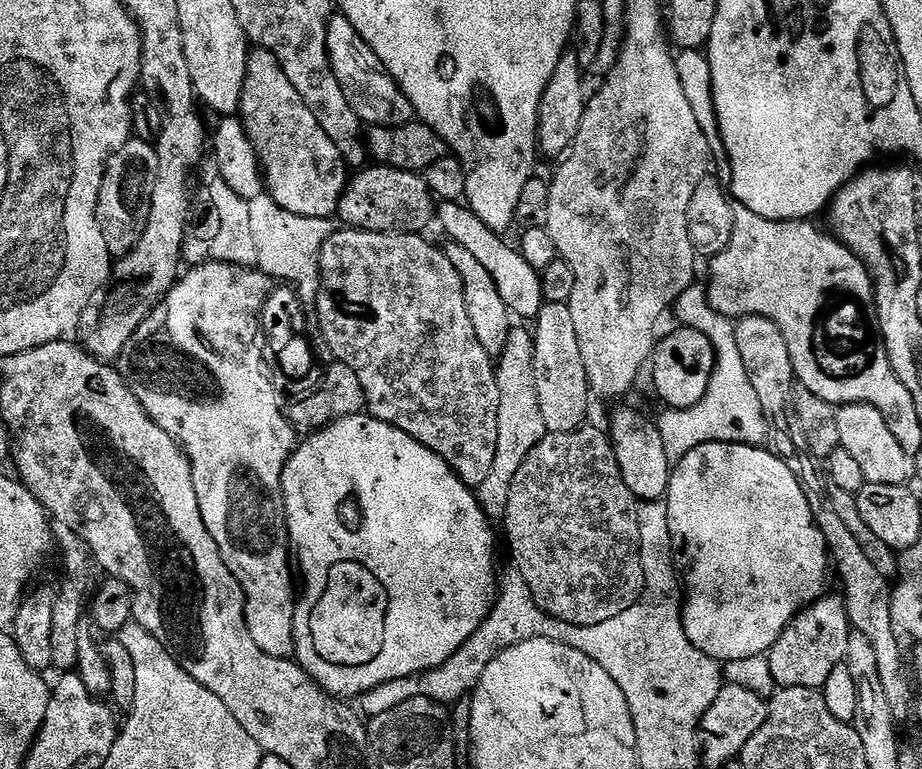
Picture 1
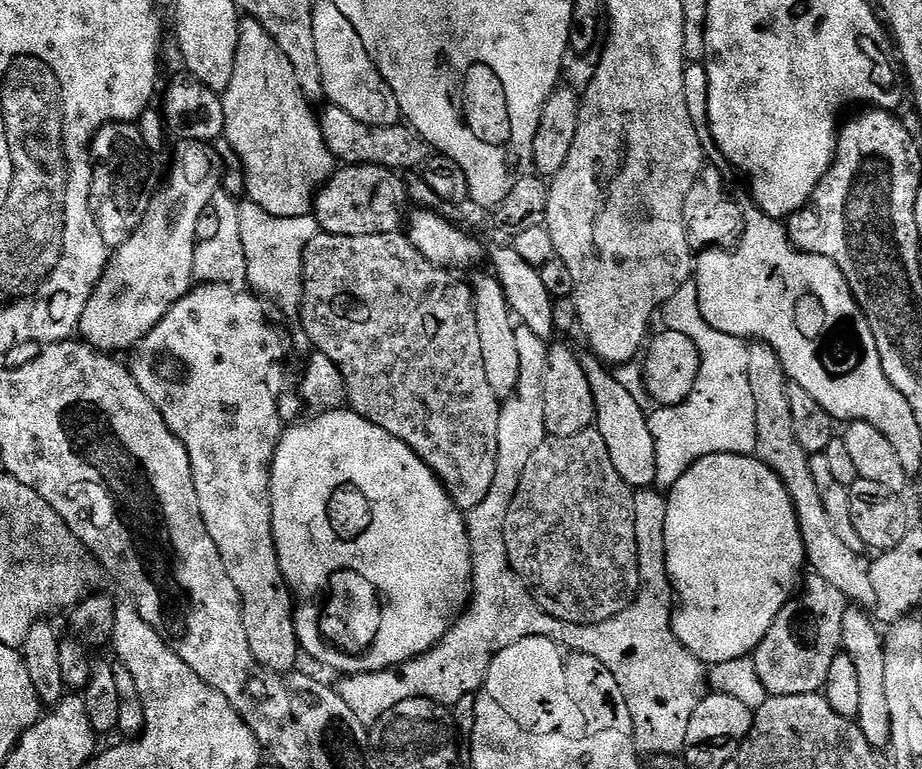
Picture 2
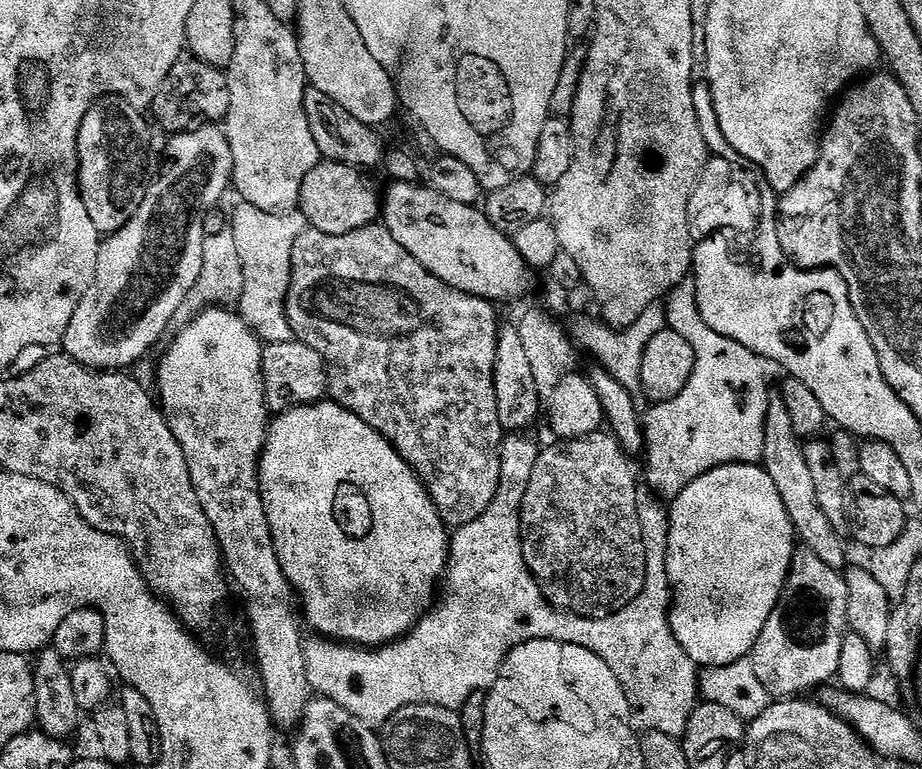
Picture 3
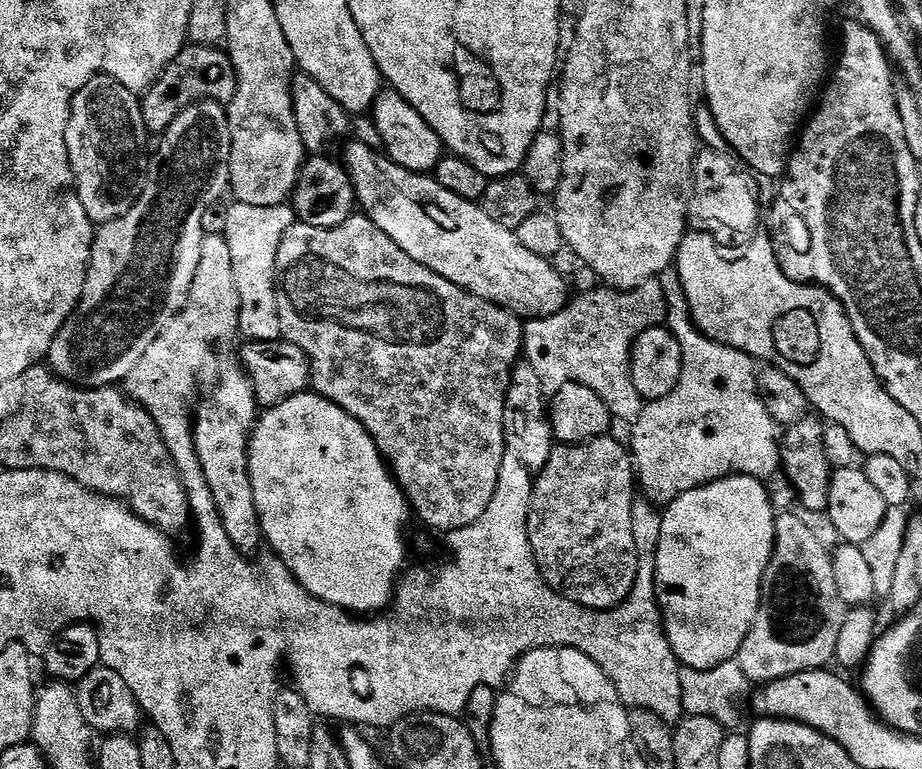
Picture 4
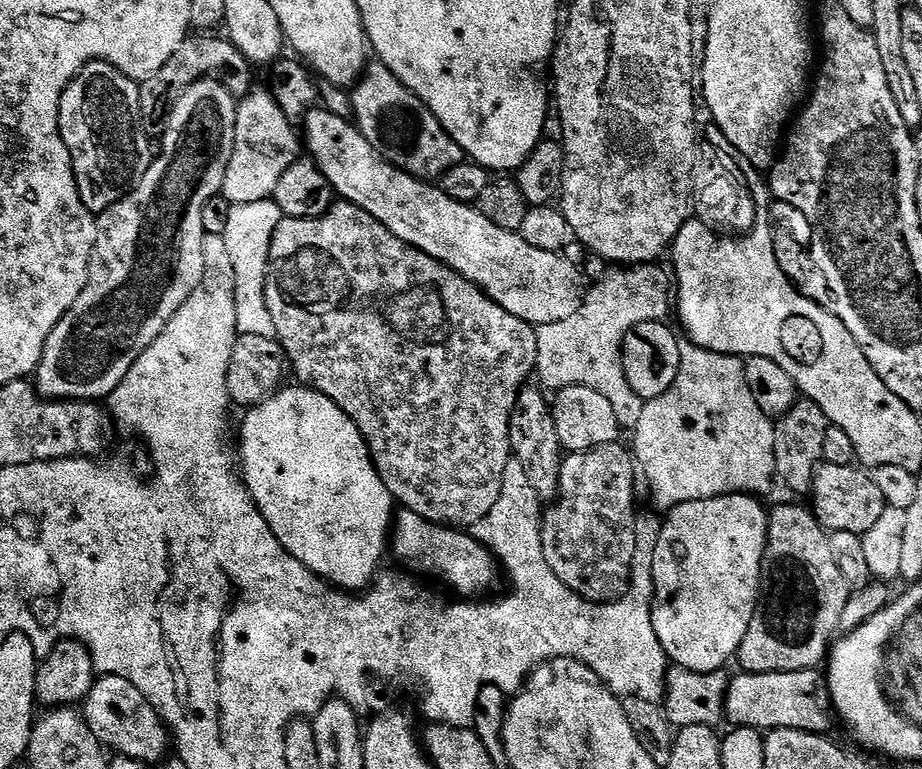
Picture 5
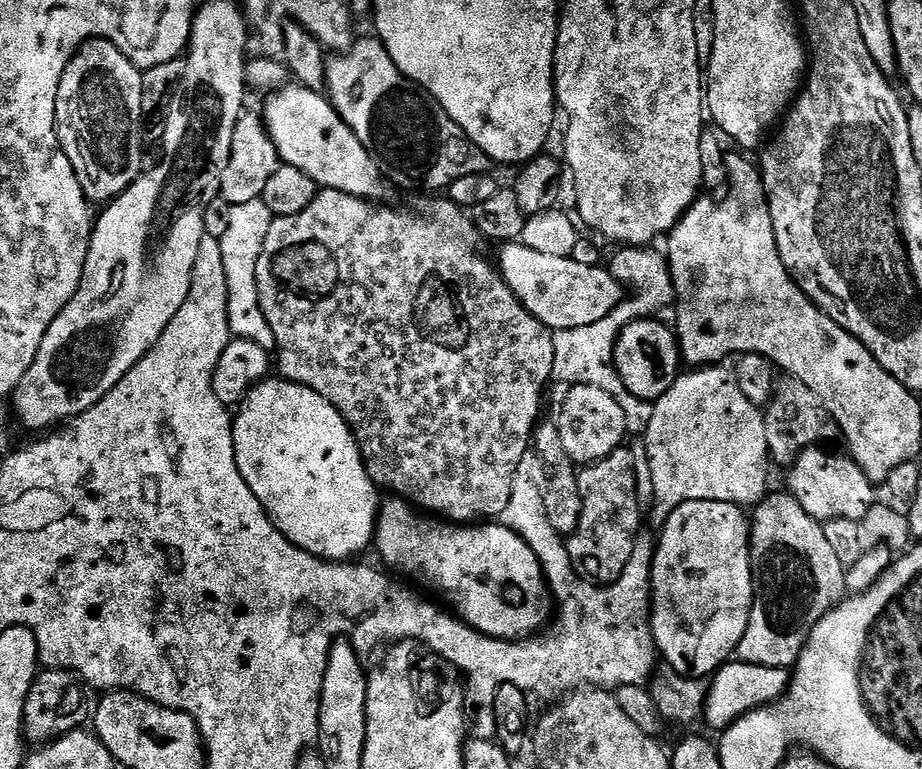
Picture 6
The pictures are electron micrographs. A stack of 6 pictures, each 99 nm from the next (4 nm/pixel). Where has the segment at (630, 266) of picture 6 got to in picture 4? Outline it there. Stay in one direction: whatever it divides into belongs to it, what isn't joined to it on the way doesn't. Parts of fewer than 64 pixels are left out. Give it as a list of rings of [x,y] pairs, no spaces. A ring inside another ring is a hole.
[[[659,279],[645,280],[639,288],[627,292],[611,286],[600,286],[585,296],[580,296],[565,304],[564,309],[553,316],[538,316],[529,319],[524,326],[523,359],[534,366],[541,385],[559,386],[562,384],[587,384],[594,386],[596,393],[604,399],[604,405],[617,421],[625,420],[628,426],[636,423],[642,414],[646,401],[638,394],[632,381],[632,343],[636,336],[648,328],[665,323],[668,307],[664,301],[664,291]]]

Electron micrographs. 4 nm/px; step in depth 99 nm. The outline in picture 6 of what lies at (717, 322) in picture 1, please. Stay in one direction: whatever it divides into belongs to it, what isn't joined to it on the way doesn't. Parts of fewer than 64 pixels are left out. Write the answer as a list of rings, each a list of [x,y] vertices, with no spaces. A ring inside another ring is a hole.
[[[700,366],[686,372],[677,375],[670,390],[652,404],[652,417],[642,434],[644,452],[648,455],[648,480],[652,483],[652,520],[656,526],[663,526],[675,508],[691,500],[755,506],[770,492],[770,457],[763,411],[742,394],[735,371],[727,372],[724,366]]]

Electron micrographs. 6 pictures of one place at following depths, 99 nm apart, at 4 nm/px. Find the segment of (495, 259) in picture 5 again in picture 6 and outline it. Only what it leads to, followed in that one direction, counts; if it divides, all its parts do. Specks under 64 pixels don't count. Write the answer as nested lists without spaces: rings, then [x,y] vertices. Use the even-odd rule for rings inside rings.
[[[289,82],[267,97],[262,111],[264,127],[281,161],[306,174],[320,188],[342,190],[373,202],[387,201],[389,181],[374,158],[358,142],[354,130],[336,113],[327,95],[315,93],[297,82]],[[508,242],[501,248],[504,249],[500,252],[500,260],[498,259],[500,277],[506,281],[521,306],[549,330],[574,330],[578,326],[598,322],[612,313],[625,295],[624,285],[619,284],[607,267],[582,266],[582,262],[574,262],[571,256],[553,258],[551,254],[538,254],[538,250],[530,250],[530,246],[519,242]]]

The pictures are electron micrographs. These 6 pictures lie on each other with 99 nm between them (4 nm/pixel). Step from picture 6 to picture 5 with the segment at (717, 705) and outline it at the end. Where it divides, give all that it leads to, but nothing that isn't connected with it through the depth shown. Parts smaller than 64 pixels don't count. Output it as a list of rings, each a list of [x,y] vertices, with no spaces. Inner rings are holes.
[[[817,669],[797,672],[746,672],[733,675],[728,682],[724,700],[727,723],[736,728],[771,730],[793,728],[796,732],[827,733],[830,697],[826,680]]]

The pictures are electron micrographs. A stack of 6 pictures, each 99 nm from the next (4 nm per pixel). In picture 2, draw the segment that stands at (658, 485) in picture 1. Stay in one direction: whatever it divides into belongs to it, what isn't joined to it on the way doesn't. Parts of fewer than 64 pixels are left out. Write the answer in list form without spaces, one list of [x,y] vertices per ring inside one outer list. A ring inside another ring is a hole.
[[[583,353],[580,356],[580,365],[586,373],[594,396],[595,427],[602,434],[602,438],[606,439],[614,468],[633,489],[653,487],[657,478],[657,450],[654,436],[650,432],[649,415],[635,401],[634,394],[626,389],[619,377],[595,353]]]

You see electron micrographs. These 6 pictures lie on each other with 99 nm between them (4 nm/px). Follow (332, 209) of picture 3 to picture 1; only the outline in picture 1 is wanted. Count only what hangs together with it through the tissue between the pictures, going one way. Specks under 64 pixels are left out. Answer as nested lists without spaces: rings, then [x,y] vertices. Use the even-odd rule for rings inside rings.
[[[368,166],[363,170],[357,171],[355,175],[348,181],[347,188],[344,189],[342,198],[340,199],[340,206],[338,209],[338,220],[341,220],[341,225],[349,228],[358,228],[362,232],[410,232],[413,234],[423,233],[423,228],[433,227],[434,221],[437,219],[438,201],[432,195],[432,191],[426,186],[423,175],[418,172],[407,172],[406,170],[394,170],[393,168],[385,168],[383,166]]]

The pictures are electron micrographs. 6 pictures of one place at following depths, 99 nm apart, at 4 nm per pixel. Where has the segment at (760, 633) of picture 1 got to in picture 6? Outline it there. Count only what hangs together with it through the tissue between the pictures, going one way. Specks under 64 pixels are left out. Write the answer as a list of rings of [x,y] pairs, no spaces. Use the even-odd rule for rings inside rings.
[[[691,500],[675,508],[668,516],[668,521],[659,529],[660,540],[655,541],[652,553],[652,583],[650,585],[650,627],[652,642],[657,653],[664,655],[667,666],[678,676],[708,678],[724,664],[735,657],[738,642],[742,642],[742,634],[746,634],[746,626],[750,622],[752,609],[752,550],[748,547],[750,535],[750,520],[745,509],[730,502],[706,502],[705,500]]]

